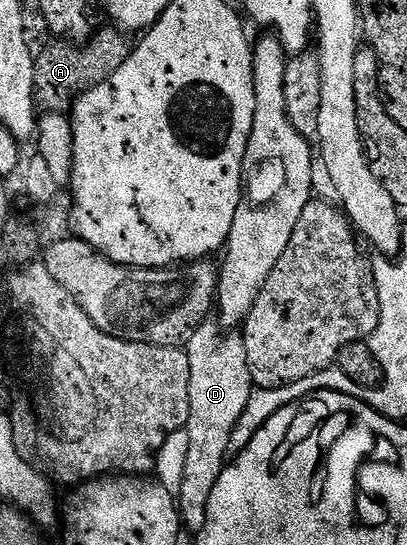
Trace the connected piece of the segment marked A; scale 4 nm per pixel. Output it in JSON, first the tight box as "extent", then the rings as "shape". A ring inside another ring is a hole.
{"extent":[35,27,132,109],"shape":[[[100,27],[82,47],[62,38],[52,39],[52,44],[35,56],[35,95],[44,109],[70,109],[80,94],[105,82],[131,57],[132,41],[127,41],[128,37],[118,27],[110,27]]]}

